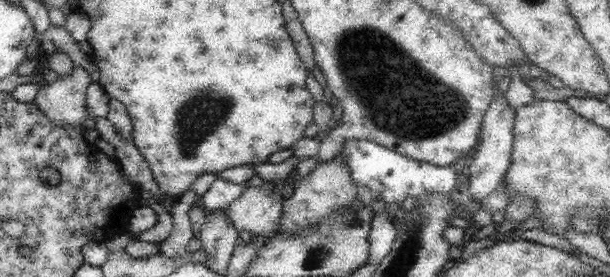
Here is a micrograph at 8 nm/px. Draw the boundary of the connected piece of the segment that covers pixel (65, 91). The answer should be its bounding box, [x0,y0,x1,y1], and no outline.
[34,67,93,129]

